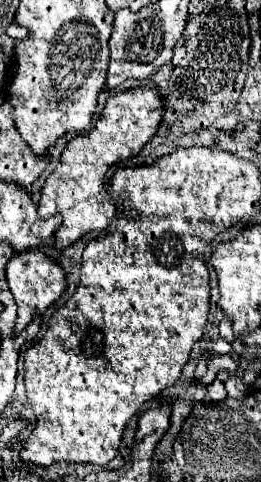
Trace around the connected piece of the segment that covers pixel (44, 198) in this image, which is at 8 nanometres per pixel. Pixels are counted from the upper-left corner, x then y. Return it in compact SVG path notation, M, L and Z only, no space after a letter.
M135 88L113 94L107 98L101 116L89 128L89 132L79 134L65 146L57 168L49 174L49 178L43 184L37 206L37 214L41 218L63 218L61 226L53 234L55 250L63 250L75 244L81 236L93 230L103 232L111 224L115 216L115 204L103 190L103 176L111 164L137 156L139 150L155 136L157 126L161 122L161 110L163 102L157 96L155 88Z

